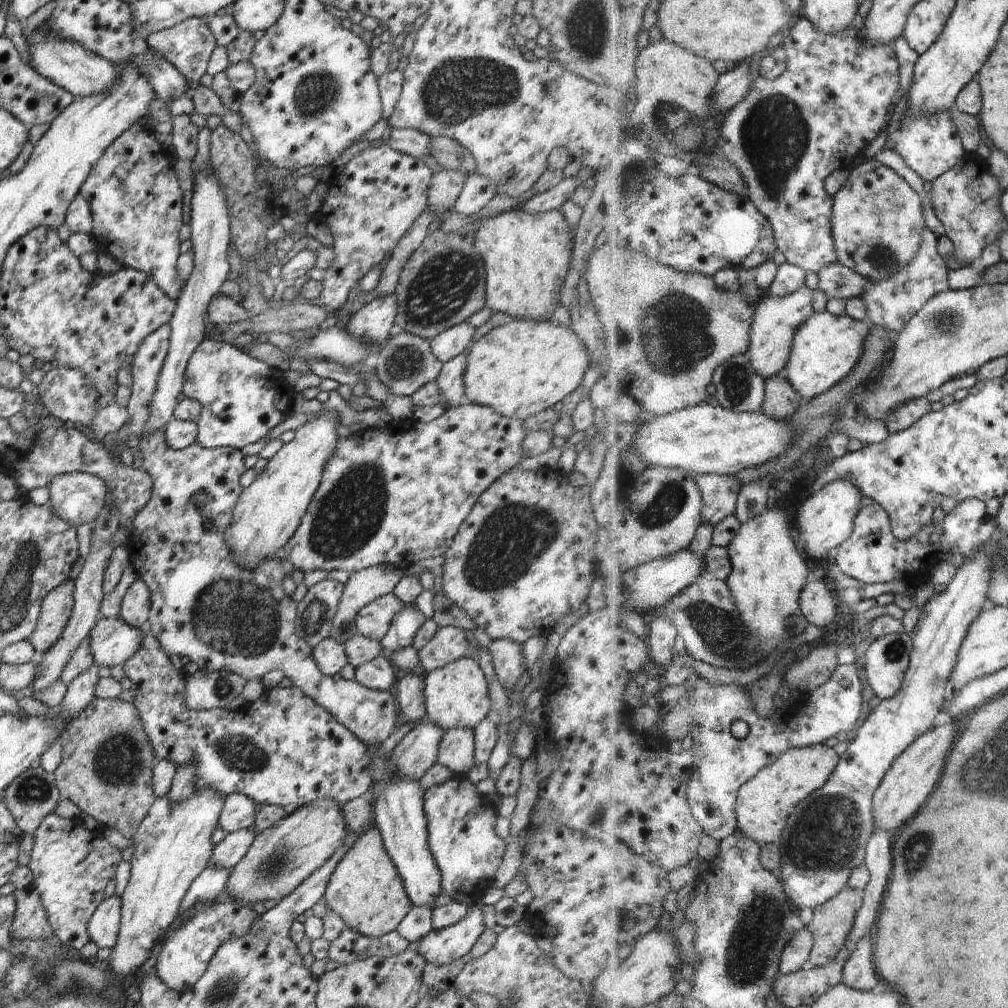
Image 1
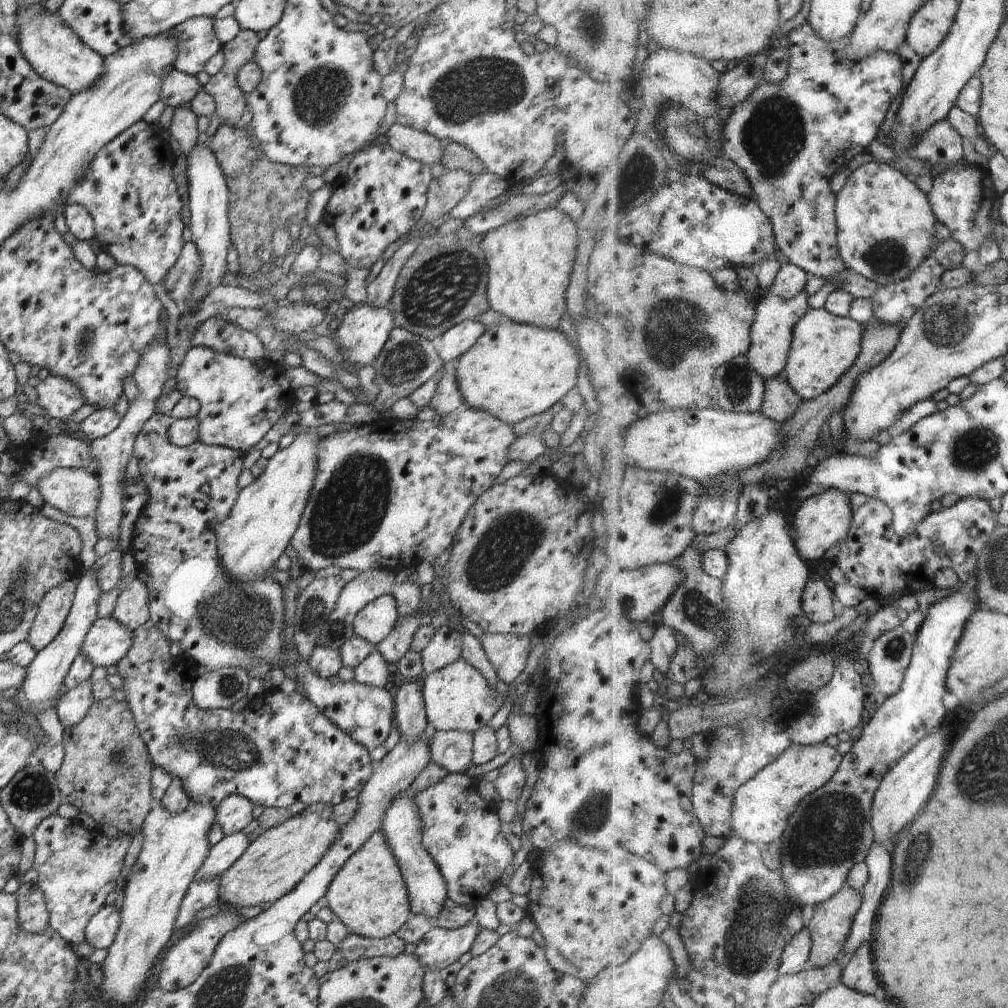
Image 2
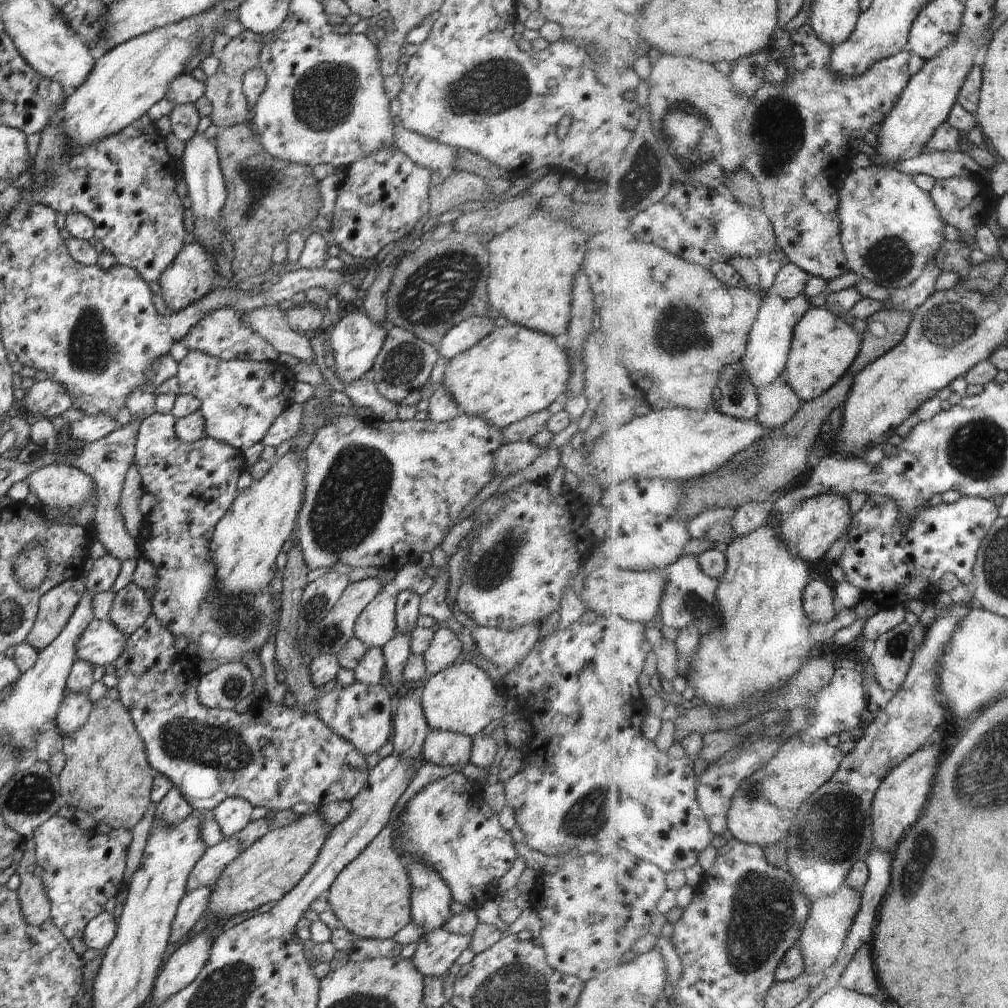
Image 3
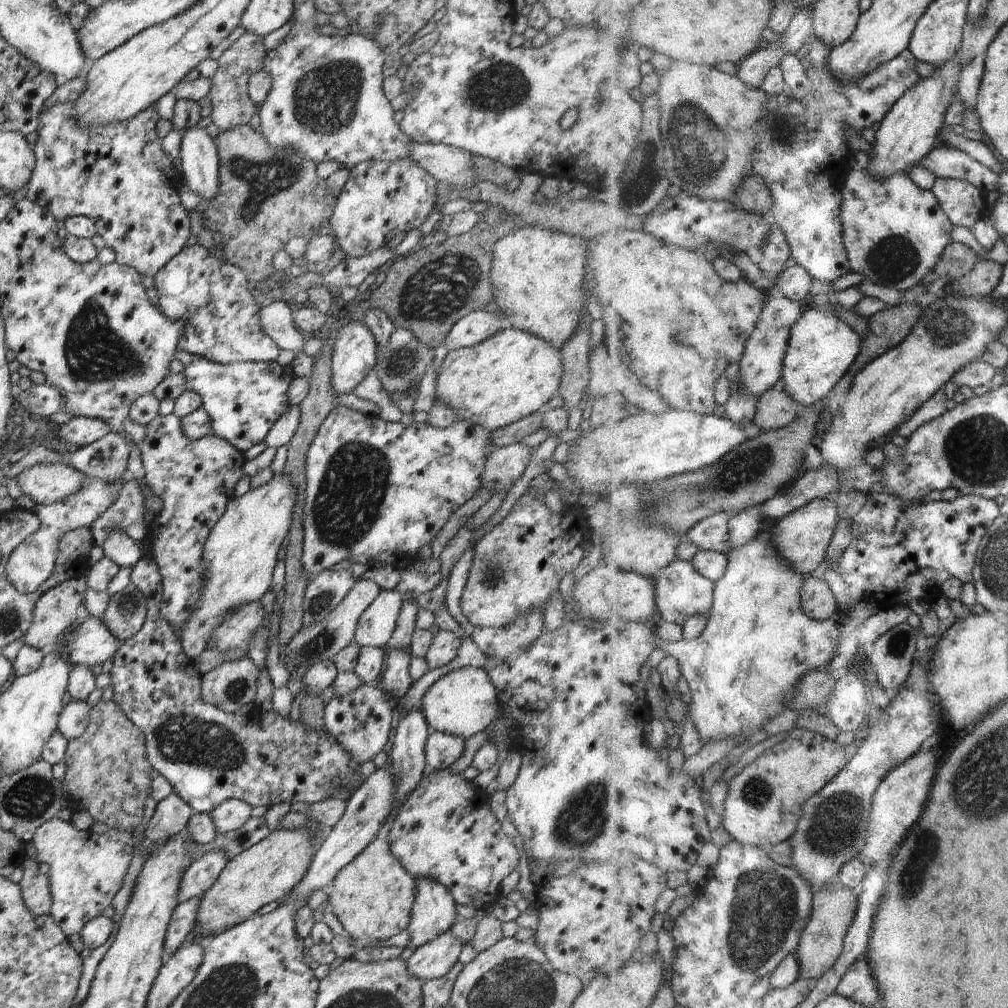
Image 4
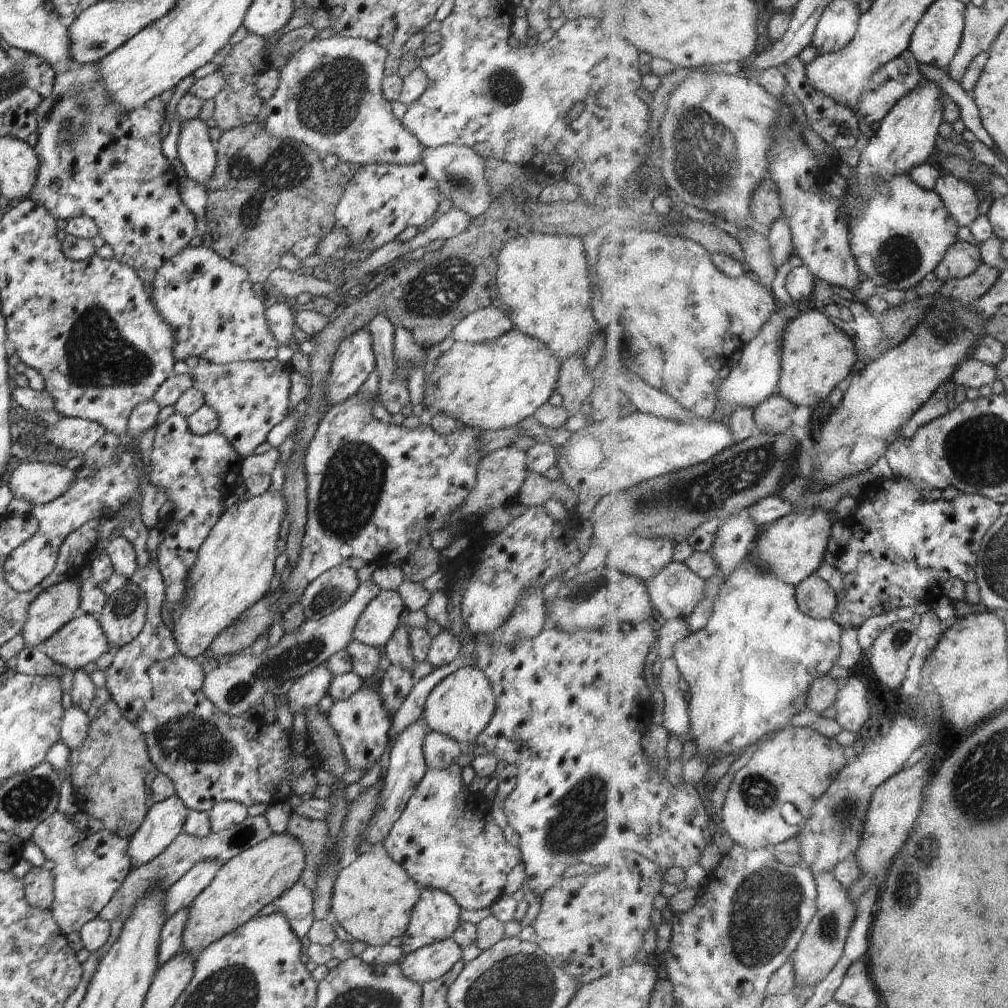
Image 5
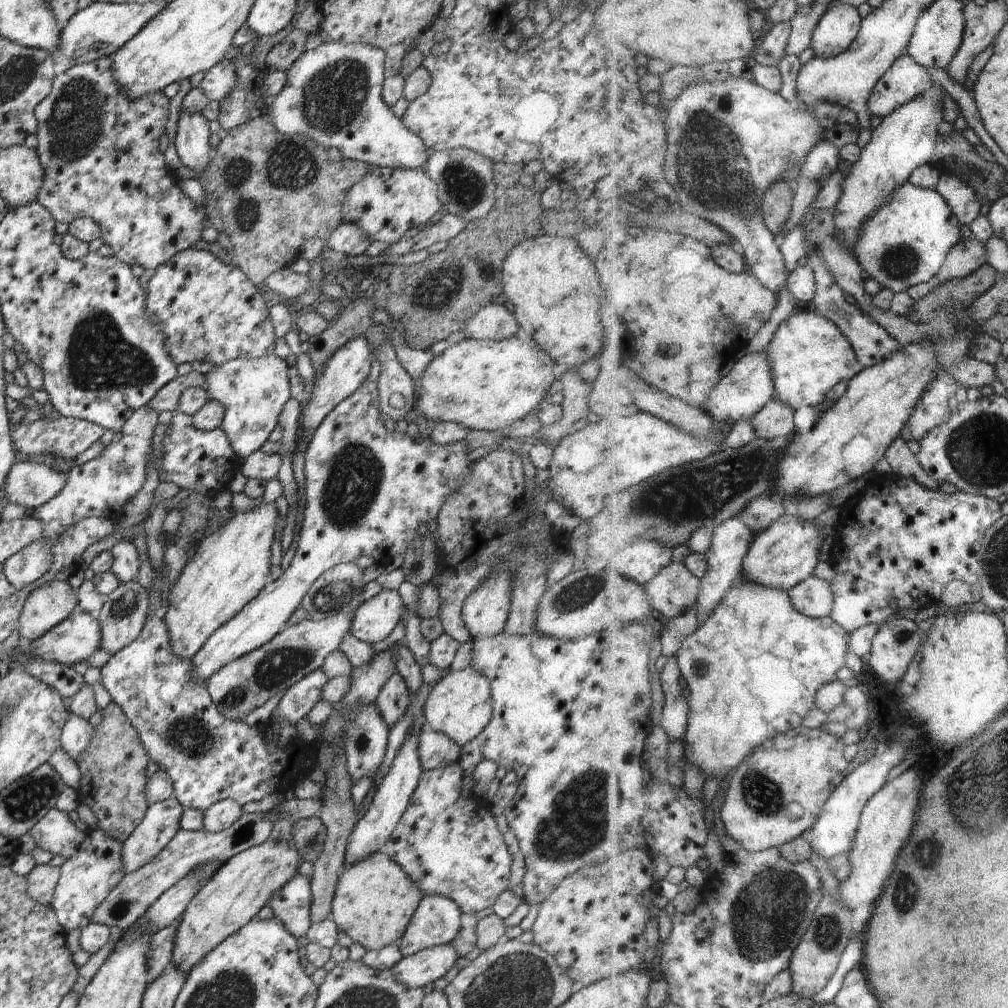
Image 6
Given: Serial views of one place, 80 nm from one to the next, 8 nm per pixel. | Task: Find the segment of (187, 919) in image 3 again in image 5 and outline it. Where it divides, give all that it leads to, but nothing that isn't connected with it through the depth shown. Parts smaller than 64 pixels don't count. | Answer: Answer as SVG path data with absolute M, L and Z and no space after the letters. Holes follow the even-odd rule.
M189 908L183 909L165 920L157 951L158 968L169 962L181 950L181 939L188 914Z

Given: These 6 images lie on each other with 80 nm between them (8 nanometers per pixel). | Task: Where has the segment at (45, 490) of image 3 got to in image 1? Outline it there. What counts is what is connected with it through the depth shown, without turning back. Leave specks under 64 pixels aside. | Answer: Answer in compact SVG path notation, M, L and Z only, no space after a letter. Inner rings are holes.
M90 473L61 474L48 484L48 505L74 528L95 520L105 507L106 483Z

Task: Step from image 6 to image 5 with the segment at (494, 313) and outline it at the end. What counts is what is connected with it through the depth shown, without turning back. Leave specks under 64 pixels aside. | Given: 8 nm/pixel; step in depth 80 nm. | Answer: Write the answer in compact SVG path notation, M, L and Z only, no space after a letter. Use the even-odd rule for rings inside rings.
M491 305L466 316L454 328L451 337L460 343L489 342L502 337L514 328L515 325L506 310Z

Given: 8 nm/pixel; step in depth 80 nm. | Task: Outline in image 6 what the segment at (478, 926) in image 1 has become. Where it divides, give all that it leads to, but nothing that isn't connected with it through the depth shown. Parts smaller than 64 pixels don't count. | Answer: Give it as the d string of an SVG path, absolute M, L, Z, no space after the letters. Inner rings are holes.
M442 944L403 957L392 968L392 974L396 982L402 982L402 986L422 989L442 978L454 967L458 958L458 952L452 944Z

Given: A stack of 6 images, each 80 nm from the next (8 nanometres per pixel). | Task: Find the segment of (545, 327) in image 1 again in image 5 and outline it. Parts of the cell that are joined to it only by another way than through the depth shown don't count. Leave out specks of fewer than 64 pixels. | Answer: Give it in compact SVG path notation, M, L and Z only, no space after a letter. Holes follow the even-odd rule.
M514 329L509 331L507 334L504 334L502 337L496 338L495 340L489 342L460 343L456 341L450 350L438 358L438 362L436 362L436 366L434 366L434 370L432 370L432 374L430 374L428 379L425 381L423 404L432 413L443 413L445 416L456 420L456 422L460 423L462 426L471 427L472 429L476 429L478 431L495 431L514 427L526 418L533 417L533 415L536 413L536 410L540 406L543 406L550 399L555 389L557 389L561 364L562 361L556 358L556 356L546 347L546 344L543 344L537 339L528 337L521 331L518 332L518 330Z

